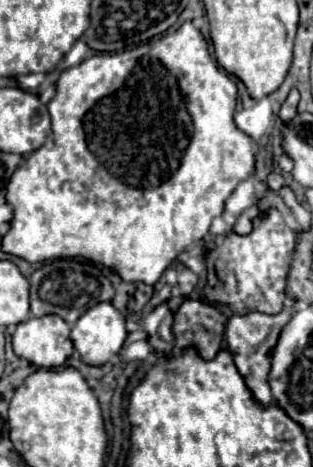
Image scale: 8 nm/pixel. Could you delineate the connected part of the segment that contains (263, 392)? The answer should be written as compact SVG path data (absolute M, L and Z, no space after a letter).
M284 306L282 312L270 316L262 312L250 312L244 316L230 316L226 322L226 336L228 336L228 348L234 354L236 366L240 374L246 378L248 388L254 392L254 398L262 404L272 402L272 392L268 386L268 370L272 368L272 350L276 348L276 342L280 338L280 330L290 322L292 318L292 306Z

